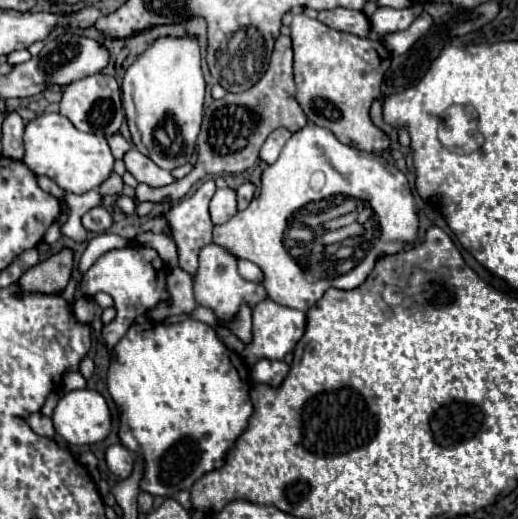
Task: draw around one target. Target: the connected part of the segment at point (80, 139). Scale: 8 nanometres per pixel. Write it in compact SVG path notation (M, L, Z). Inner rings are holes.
M58 112L36 116L26 124L24 148L26 148L24 164L34 174L48 176L64 192L72 192L72 194L84 194L88 190L98 188L112 174L112 166L114 166L114 156L108 148L106 138L80 132L66 116Z

